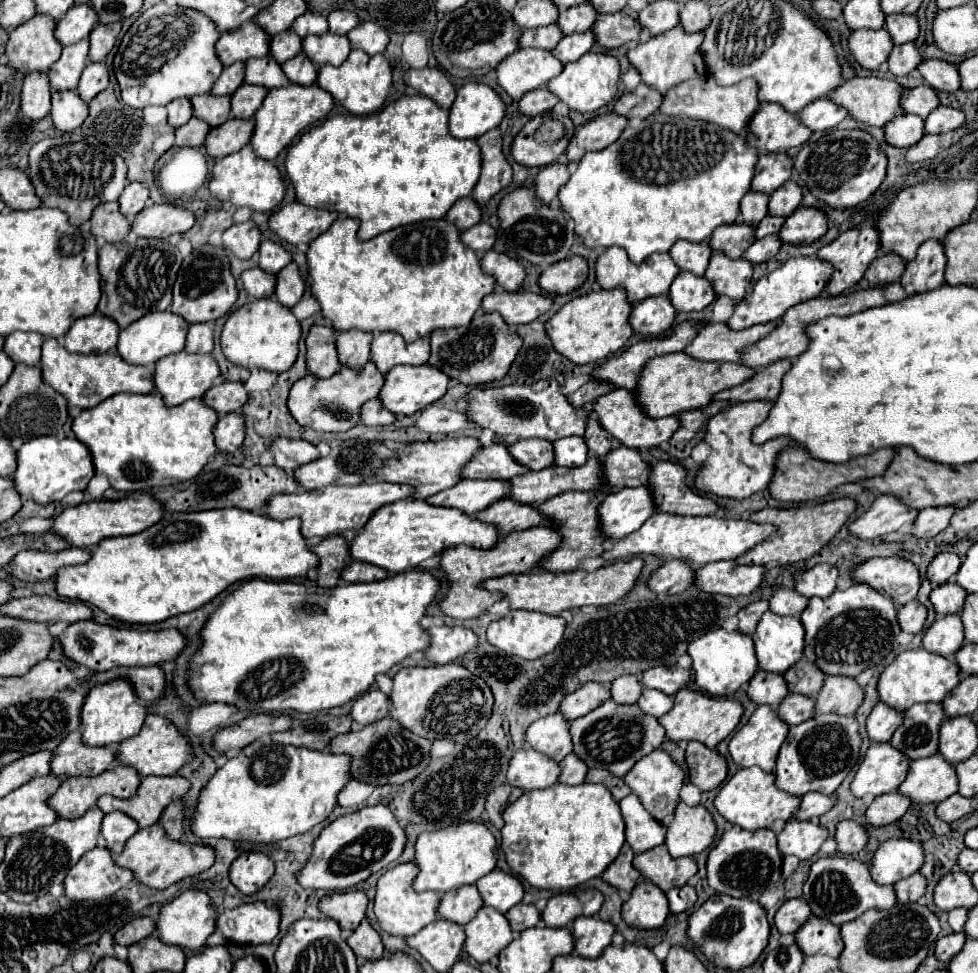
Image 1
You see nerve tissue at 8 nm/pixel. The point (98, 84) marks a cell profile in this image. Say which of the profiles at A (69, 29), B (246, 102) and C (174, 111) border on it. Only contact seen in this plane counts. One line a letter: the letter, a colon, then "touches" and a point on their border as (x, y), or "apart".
A: apart
B: apart
C: apart

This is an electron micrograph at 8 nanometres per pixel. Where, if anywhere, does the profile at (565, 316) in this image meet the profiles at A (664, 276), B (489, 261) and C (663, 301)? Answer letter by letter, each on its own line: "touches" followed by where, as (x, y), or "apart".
A: touches (625, 291)
B: apart
C: touches (629, 320)

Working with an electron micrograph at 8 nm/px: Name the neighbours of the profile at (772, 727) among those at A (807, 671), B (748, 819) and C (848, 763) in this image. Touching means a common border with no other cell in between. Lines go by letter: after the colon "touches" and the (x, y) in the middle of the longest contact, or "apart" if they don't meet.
A: apart
B: touches (757, 766)
C: touches (780, 747)

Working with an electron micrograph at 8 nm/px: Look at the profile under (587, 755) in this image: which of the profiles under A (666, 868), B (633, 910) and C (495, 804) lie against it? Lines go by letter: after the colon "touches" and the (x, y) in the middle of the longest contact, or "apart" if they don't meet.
A: apart
B: apart
C: apart

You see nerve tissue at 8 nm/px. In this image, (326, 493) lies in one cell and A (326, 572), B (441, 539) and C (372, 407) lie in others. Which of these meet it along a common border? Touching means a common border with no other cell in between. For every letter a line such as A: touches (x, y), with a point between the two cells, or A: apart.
A: touches (331, 535)
B: touches (380, 507)
C: apart

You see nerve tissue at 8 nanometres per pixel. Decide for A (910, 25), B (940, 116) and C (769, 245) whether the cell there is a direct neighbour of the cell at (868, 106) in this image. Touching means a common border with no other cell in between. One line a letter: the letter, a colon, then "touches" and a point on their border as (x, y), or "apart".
A: apart
B: apart
C: apart

